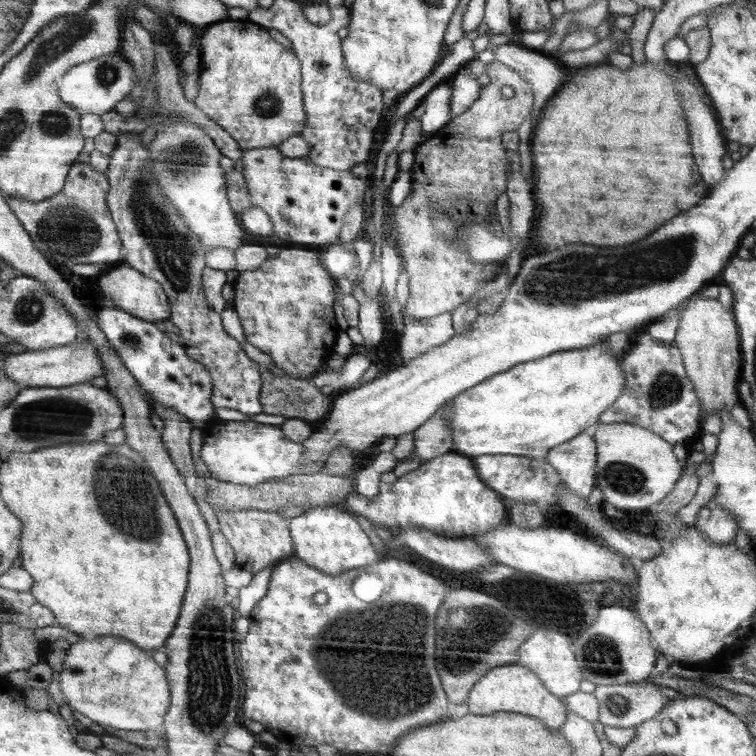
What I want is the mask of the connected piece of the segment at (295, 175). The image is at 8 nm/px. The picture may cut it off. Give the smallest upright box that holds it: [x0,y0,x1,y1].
[242,148,367,249]

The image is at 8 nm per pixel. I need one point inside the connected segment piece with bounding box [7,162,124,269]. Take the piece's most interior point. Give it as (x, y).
(74, 227)

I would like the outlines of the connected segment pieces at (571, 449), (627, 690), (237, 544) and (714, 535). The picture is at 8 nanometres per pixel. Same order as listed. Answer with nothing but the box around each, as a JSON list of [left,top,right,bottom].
[[545,430,597,500],[593,682,671,728],[215,509,296,574],[694,499,740,543]]

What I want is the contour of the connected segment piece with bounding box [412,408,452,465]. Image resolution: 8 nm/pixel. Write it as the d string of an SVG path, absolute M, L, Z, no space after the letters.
M442 408L434 416L418 427L414 434L414 449L412 455L420 456L421 463L428 462L452 448L452 430L442 418Z

